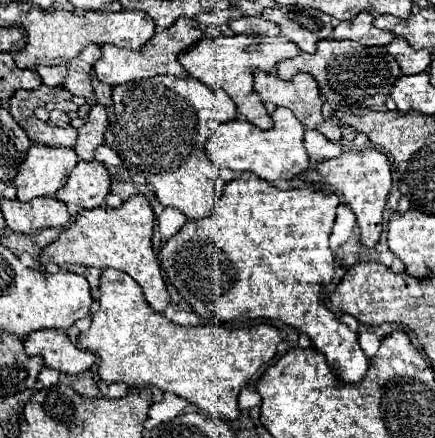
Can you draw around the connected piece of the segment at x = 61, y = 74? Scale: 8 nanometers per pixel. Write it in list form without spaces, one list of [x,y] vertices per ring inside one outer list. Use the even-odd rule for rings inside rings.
[[[56,65],[56,67],[36,67],[38,75],[42,77],[44,85],[48,87],[60,87],[64,77],[68,75],[68,69],[64,65]]]

